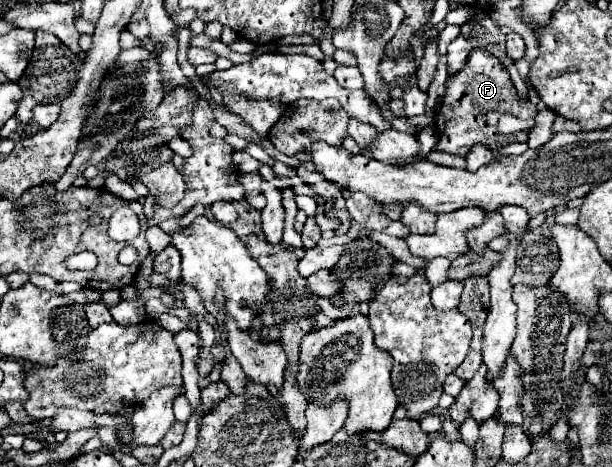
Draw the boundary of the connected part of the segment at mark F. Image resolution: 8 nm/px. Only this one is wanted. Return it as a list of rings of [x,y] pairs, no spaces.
[[[477,47],[471,51],[465,67],[459,73],[447,77],[443,105],[437,121],[439,143],[435,145],[435,149],[465,157],[469,149],[477,143],[487,145],[491,151],[499,151],[509,143],[527,141],[527,137],[497,137],[497,117],[501,113],[511,113],[519,119],[529,119],[535,117],[537,109],[529,101],[527,105],[521,103],[507,69],[489,51]]]

